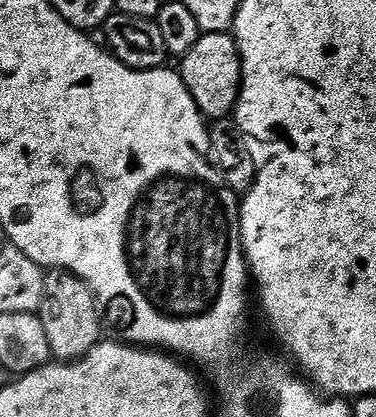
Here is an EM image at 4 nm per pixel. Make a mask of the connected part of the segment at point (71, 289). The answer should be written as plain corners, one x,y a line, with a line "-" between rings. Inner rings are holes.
45,272
38,316
46,331
46,343
50,343
53,358
61,362
67,363
83,357
101,340
102,314
97,299
86,282
73,273

